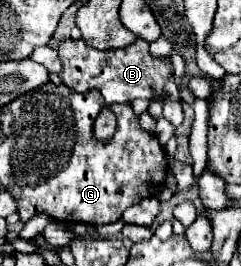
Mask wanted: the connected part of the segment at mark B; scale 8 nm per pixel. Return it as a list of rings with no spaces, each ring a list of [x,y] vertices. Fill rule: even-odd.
[[[136,38],[126,48],[116,50],[96,50],[84,44],[84,40],[66,40],[58,48],[62,60],[62,82],[76,92],[100,90],[106,104],[114,102],[132,102],[136,98],[142,100],[164,100],[164,84],[174,76],[172,62],[168,58],[154,58],[150,54],[150,42]]]

